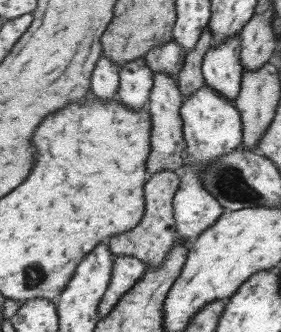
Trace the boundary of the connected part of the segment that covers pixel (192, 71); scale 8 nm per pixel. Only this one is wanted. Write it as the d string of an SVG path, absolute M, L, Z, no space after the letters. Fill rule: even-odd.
M205 29L201 31L196 41L193 51L185 54L181 69L176 73L175 79L177 87L183 97L183 100L189 97L189 93L195 93L199 87L203 87L204 79L202 77L200 63L203 55L211 45L212 33Z

